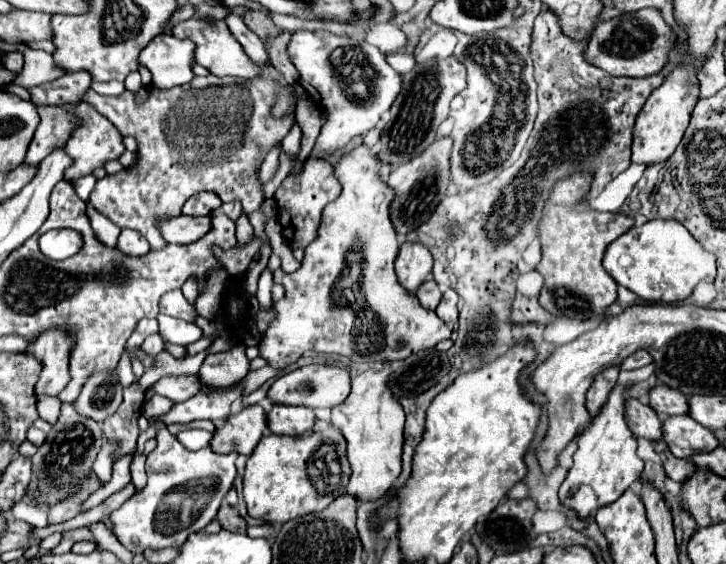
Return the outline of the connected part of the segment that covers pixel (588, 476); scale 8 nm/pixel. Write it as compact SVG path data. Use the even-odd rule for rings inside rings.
M616 385L610 393L610 399L602 407L602 411L594 417L592 427L580 437L578 451L574 453L574 465L568 471L560 487L560 499L564 505L572 507L582 519L594 515L598 507L606 503L614 503L634 481L640 479L644 461L636 455L638 441L628 429L624 417L626 391L630 385Z

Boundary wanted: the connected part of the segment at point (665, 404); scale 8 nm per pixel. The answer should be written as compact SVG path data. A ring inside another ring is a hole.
M656 385L650 391L650 407L658 415L686 415L690 409L688 397L666 385Z

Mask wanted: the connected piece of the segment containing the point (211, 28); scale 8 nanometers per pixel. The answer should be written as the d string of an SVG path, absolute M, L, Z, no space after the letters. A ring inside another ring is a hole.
M188 19L174 27L174 37L178 39L192 39L196 43L194 52L195 63L204 65L210 69L212 75L232 75L232 77L244 77L252 79L258 77L258 67L248 59L248 55L242 51L240 43L230 35L224 21L206 21L206 19Z

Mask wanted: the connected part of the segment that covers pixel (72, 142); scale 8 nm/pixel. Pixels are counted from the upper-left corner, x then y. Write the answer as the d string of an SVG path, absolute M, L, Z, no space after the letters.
M84 107L82 125L78 125L70 133L70 137L66 141L66 153L70 153L70 157L74 157L74 163L66 171L64 179L70 181L70 183L74 183L82 175L90 175L96 167L102 167L108 159L118 159L124 153L124 143L122 143L120 131L104 115L100 115L94 107Z

